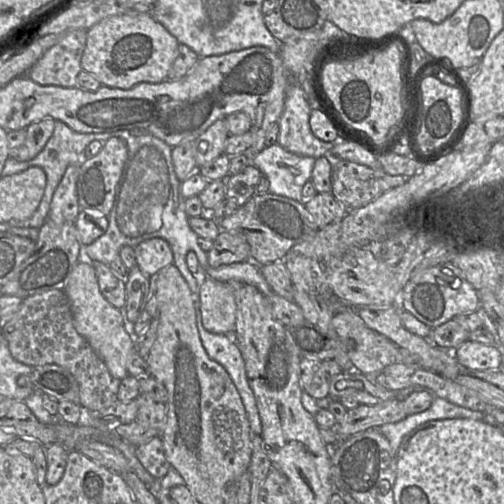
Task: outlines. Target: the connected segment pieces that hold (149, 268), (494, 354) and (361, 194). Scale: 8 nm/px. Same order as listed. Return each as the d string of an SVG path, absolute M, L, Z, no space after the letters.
M152 238L133 247L137 266L149 276L171 265L174 257L170 244L163 238Z
M470 340L455 350L458 362L471 370L498 370L502 367L502 354L495 346Z
M330 158L332 165L333 196L344 204L347 213L367 205L383 193L403 185L410 177L390 175L381 169L362 164Z

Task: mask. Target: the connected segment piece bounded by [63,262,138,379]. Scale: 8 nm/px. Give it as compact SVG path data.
M79 262L73 269L65 287L74 326L106 364L110 374L118 379L128 376L127 362L130 356L136 352L136 336L133 332L133 323L125 320L122 308L111 305L102 295L96 270L92 263Z

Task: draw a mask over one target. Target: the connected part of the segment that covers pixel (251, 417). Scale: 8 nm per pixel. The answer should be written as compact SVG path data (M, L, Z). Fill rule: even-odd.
M193 292L193 301L203 347L209 357L221 364L231 377L241 396L252 432L255 435L261 435L261 419L256 399L249 385L245 362L235 341L234 332L232 335L226 335L215 334L206 330L201 323L199 292Z

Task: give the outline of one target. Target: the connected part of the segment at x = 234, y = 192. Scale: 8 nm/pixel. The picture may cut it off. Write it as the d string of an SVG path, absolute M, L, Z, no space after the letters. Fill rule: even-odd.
M254 165L244 167L238 173L228 176L225 198L234 201L238 207L244 205L255 193L263 174Z

